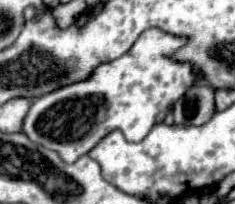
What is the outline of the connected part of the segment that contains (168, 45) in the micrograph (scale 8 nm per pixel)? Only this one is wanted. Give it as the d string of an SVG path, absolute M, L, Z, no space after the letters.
M156 28L142 32L124 56L100 64L88 80L34 100L22 122L22 132L32 142L56 150L68 164L88 154L112 130L122 130L128 142L144 140L152 126L164 120L168 108L200 78L190 64L170 60L170 54L184 44L186 38L164 34Z

